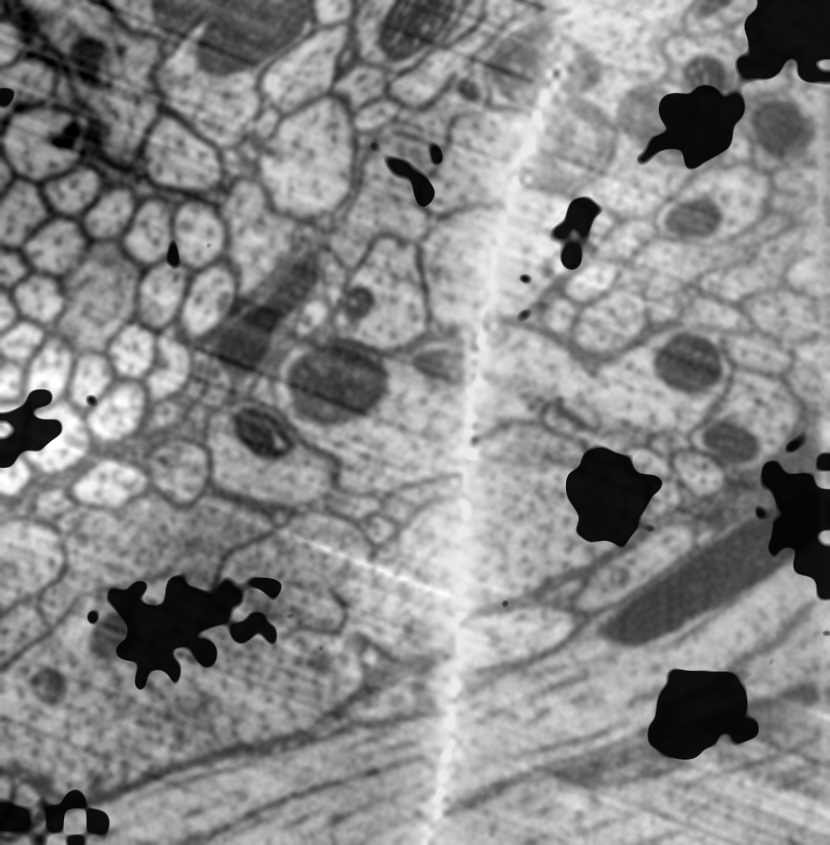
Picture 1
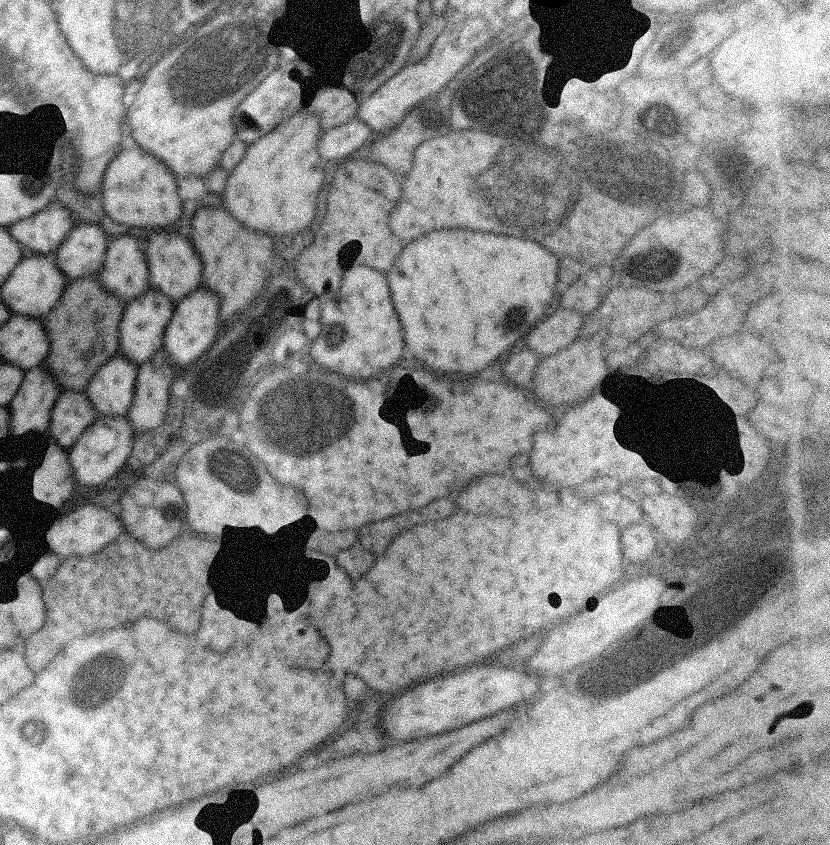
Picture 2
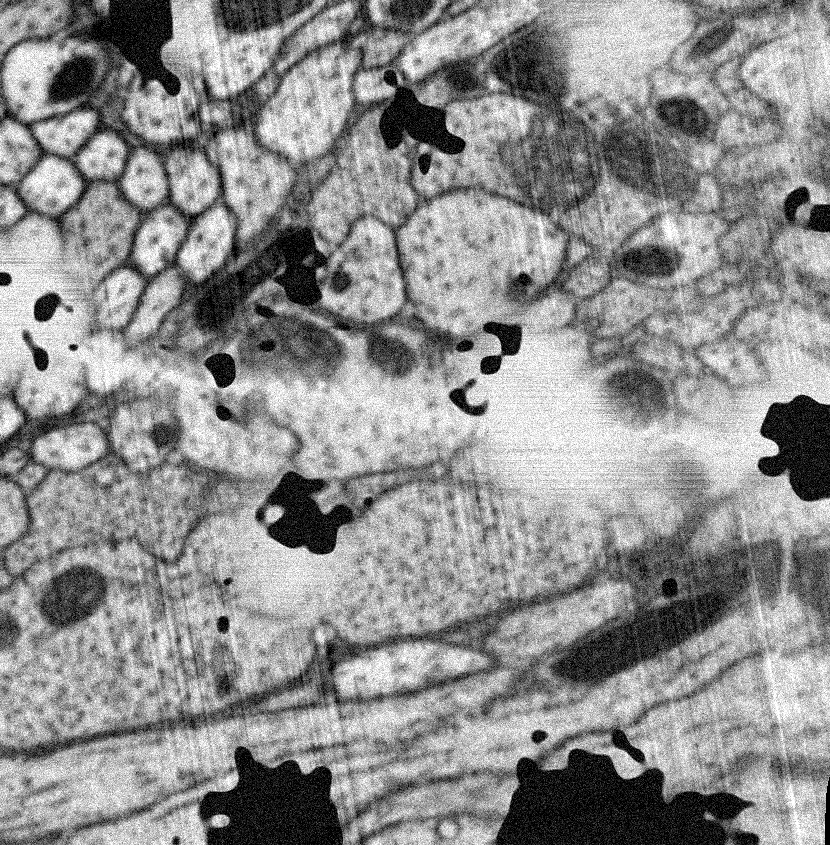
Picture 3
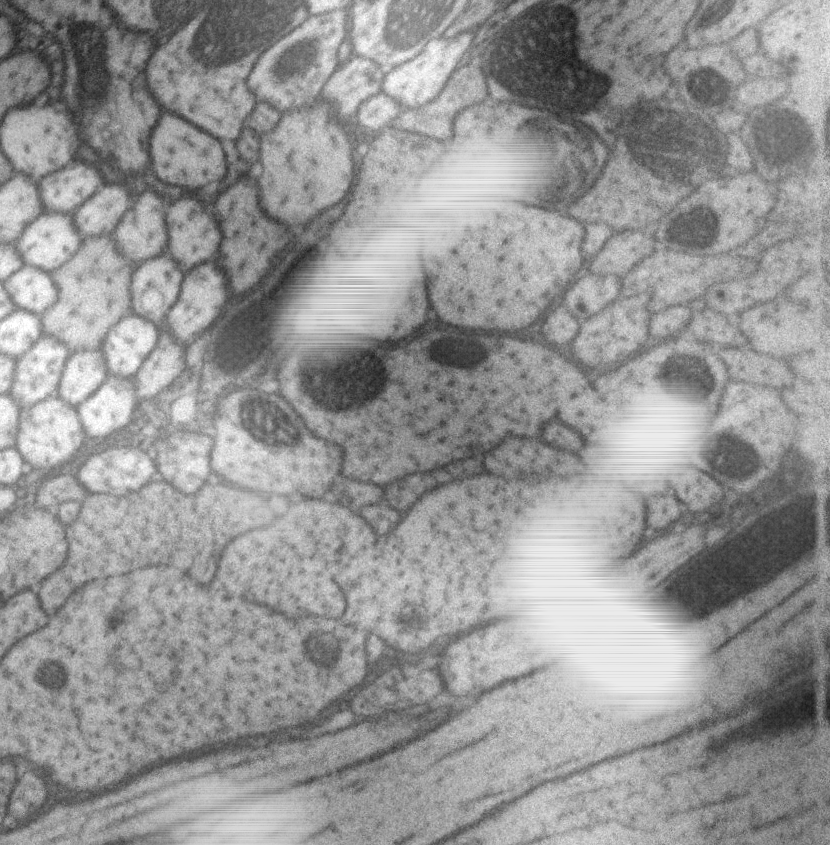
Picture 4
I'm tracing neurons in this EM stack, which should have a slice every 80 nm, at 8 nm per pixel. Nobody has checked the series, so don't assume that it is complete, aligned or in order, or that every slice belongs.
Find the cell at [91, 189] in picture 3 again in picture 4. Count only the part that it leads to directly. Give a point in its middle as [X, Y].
[94, 287]

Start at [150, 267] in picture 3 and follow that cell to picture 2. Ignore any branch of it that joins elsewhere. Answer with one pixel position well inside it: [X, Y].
[142, 330]

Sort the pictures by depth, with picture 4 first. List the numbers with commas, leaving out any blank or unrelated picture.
4, 1, 2, 3

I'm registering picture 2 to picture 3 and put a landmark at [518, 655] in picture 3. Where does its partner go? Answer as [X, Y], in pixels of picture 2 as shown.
[545, 677]

